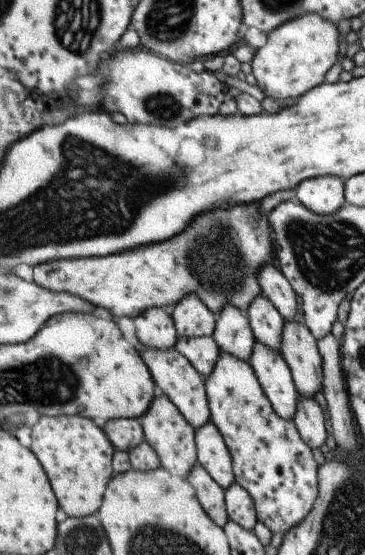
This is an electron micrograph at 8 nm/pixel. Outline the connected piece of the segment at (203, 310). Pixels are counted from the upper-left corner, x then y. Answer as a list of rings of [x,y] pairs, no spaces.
[[[190,292],[174,304],[170,317],[177,337],[211,336],[215,331],[216,315],[196,294]]]

